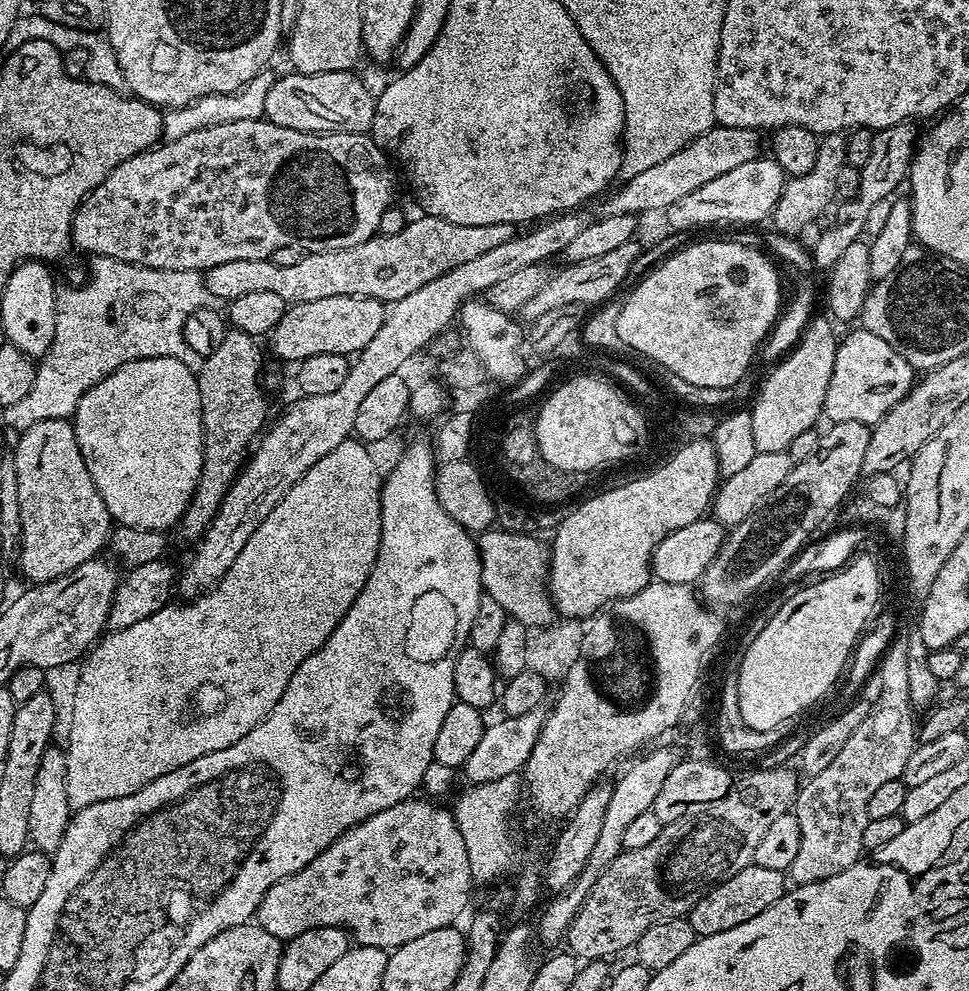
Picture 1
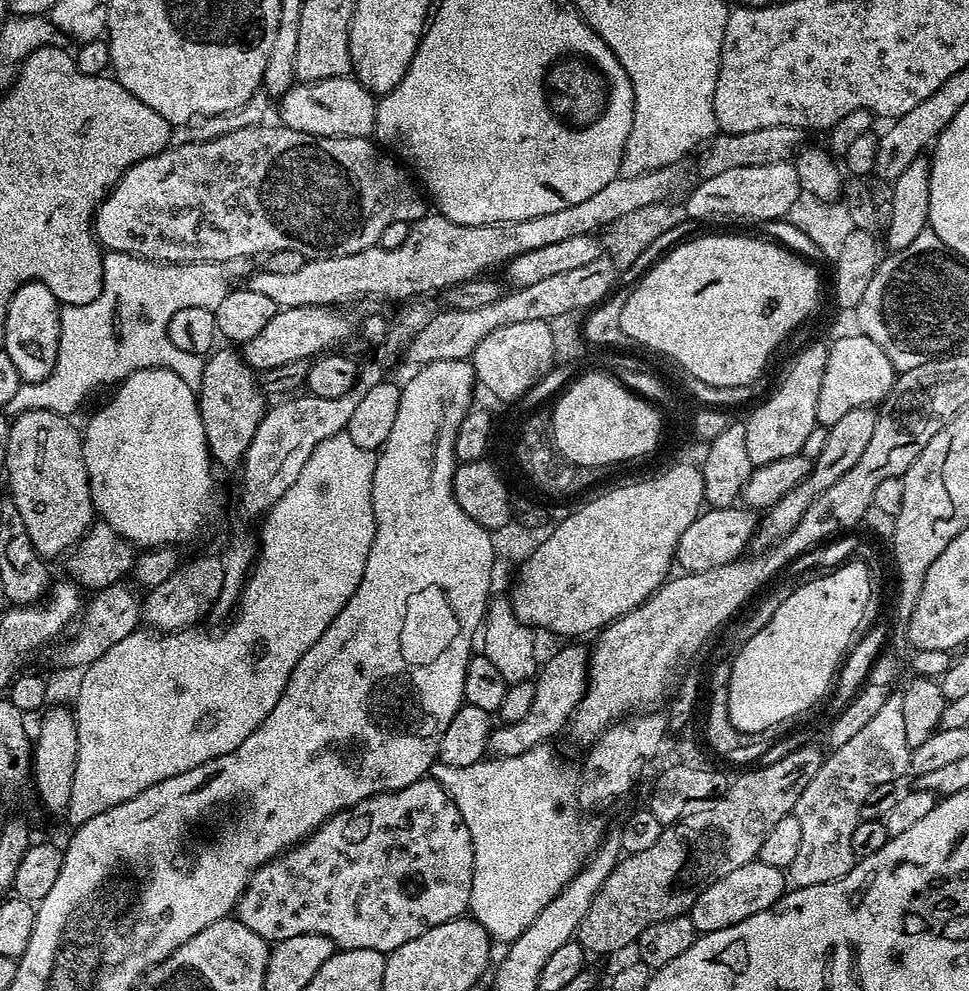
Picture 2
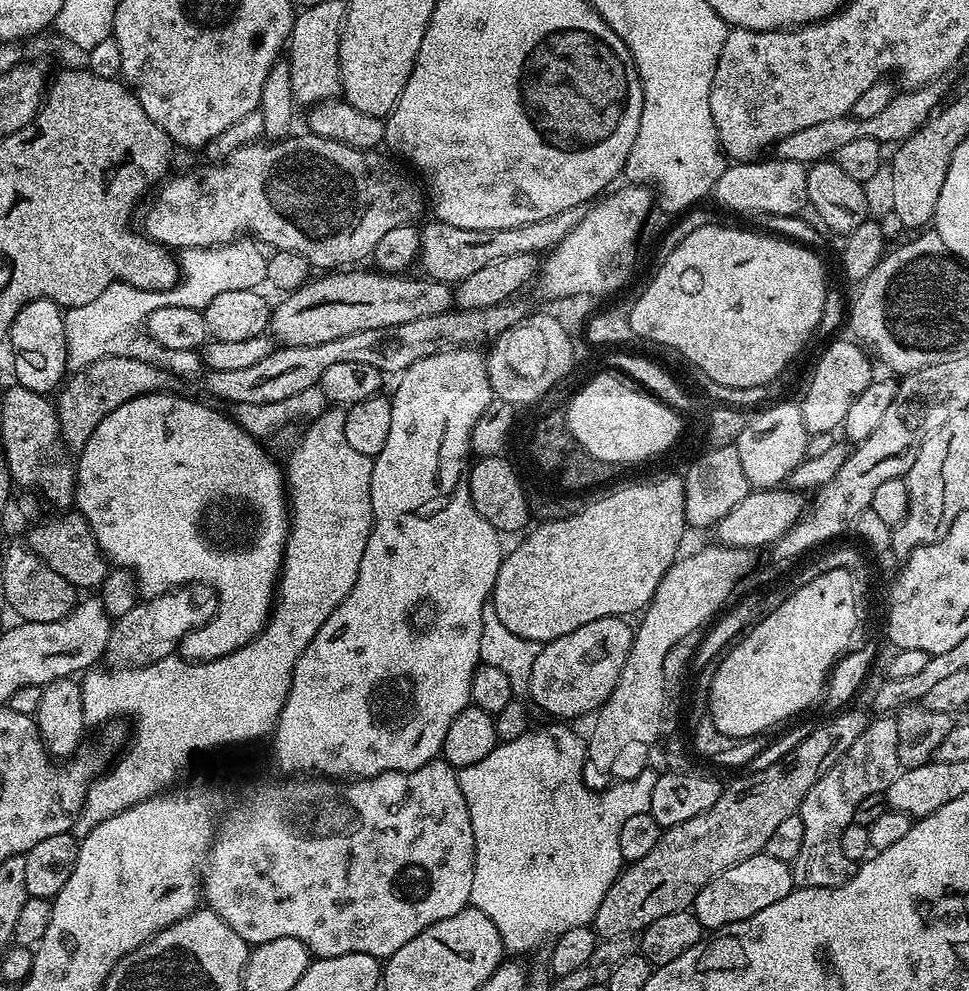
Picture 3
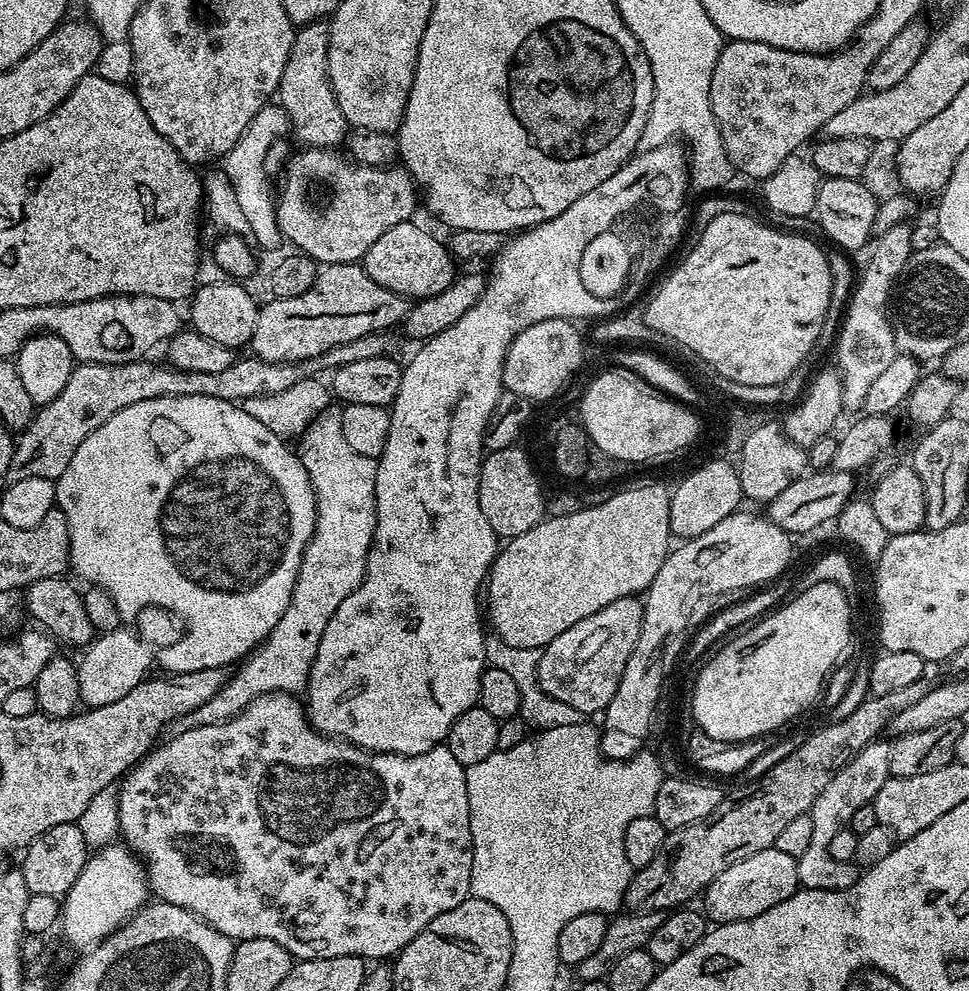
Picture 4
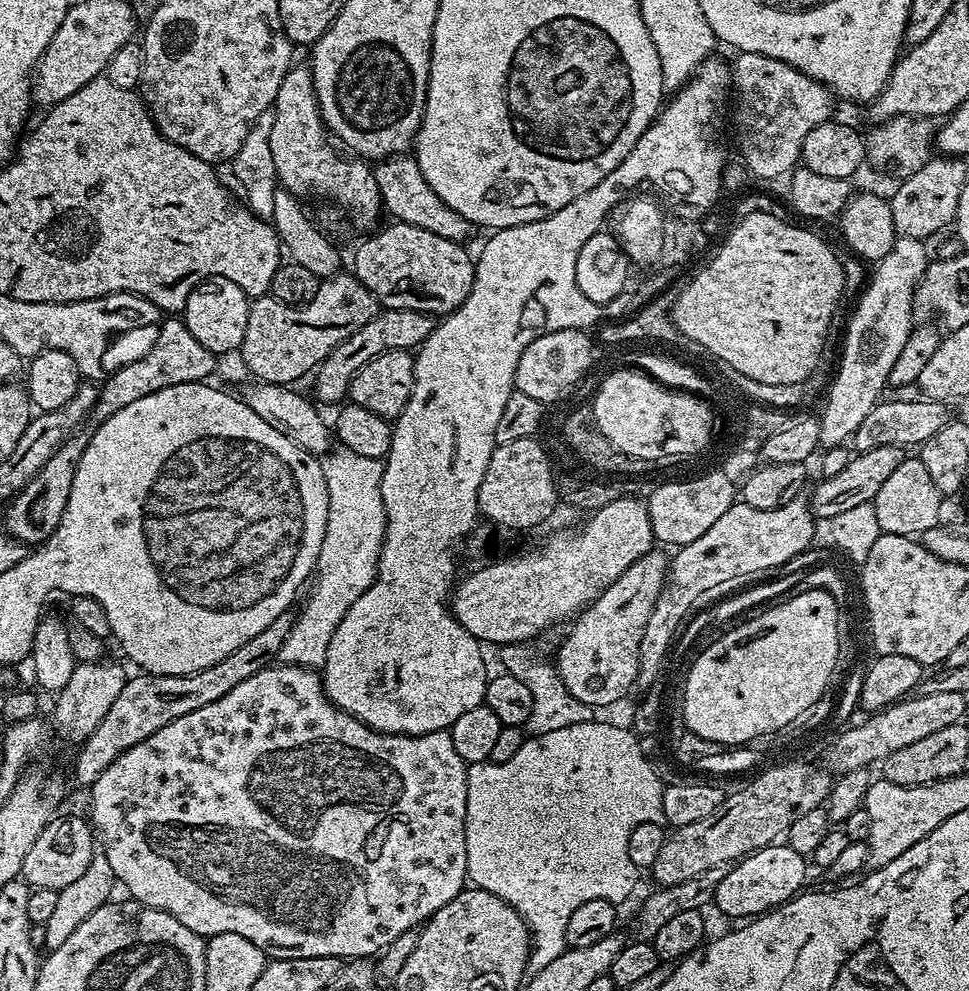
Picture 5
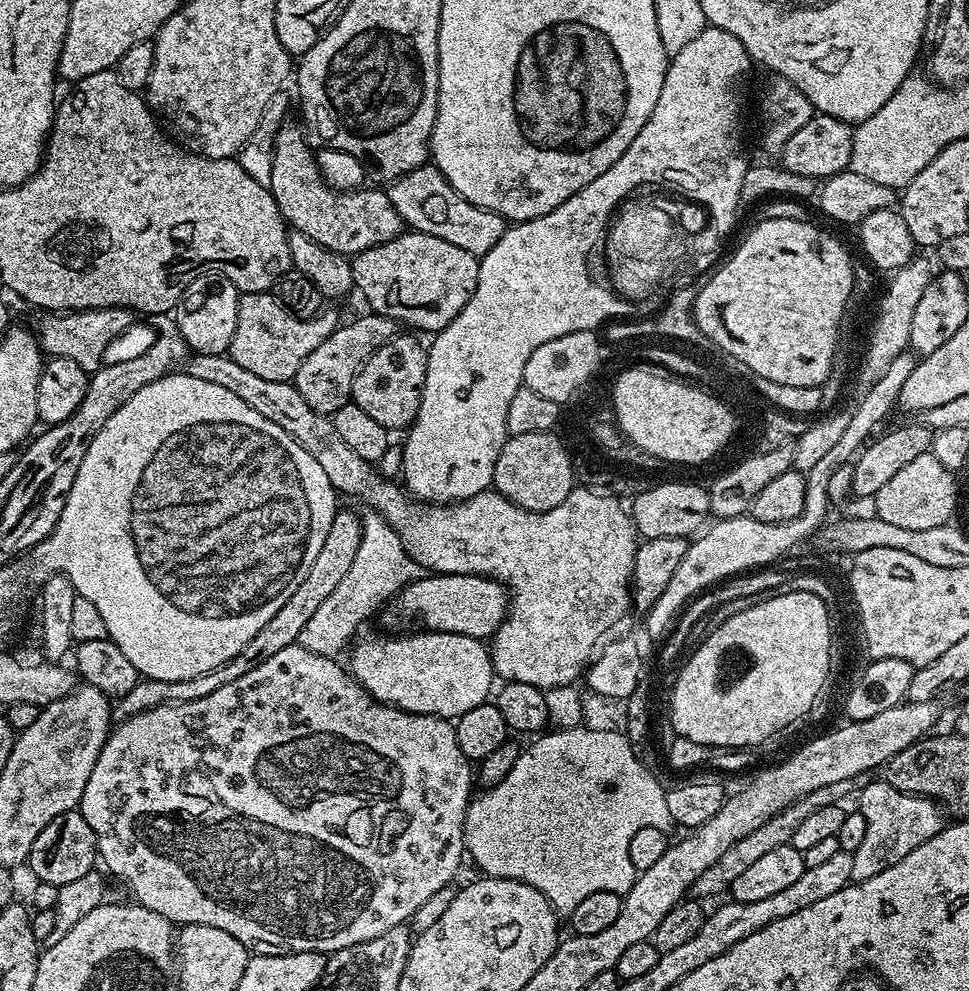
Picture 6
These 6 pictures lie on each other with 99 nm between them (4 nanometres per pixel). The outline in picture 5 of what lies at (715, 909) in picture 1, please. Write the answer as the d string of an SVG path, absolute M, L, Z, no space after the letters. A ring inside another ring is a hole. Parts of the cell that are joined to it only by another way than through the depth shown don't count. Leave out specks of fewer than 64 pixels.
M786 842L768 844L765 848L760 848L757 852L752 852L749 856L735 861L725 871L722 882L718 882L714 908L717 908L724 916L744 916L740 918L762 916L774 908L779 908L781 904L791 900L792 897L800 895L805 887L804 879L808 876L808 868L810 869L810 864L806 857L798 854L798 850L794 850Z

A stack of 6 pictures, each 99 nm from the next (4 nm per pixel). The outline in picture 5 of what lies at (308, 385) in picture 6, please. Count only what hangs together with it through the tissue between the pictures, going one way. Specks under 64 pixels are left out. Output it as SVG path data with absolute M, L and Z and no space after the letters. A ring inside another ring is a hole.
M393 308L377 311L376 316L370 318L370 322L366 322L366 326L362 326L362 330L354 330L354 334L350 334L350 338L346 338L346 342L338 345L315 369L317 396L315 399L321 405L336 403L339 405L348 395L348 387L354 374L358 374L358 370L362 370L362 366L366 362L370 362L375 356L380 356L390 350L419 349L420 345L424 343L424 339L436 329L436 326L437 321L428 312L394 310Z

